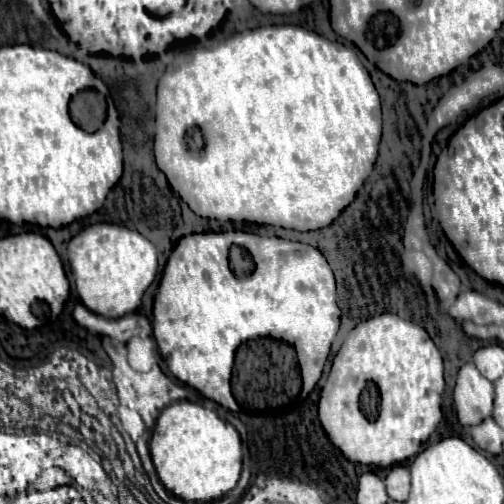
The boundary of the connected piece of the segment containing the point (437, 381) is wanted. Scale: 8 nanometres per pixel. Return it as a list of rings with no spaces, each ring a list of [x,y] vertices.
[[[382,313],[382,315],[376,315],[376,317],[370,317],[362,323],[358,323],[350,333],[348,337],[344,339],[340,351],[336,353],[334,357],[334,363],[332,363],[332,369],[330,369],[330,375],[328,375],[328,381],[326,385],[322,387],[322,395],[320,395],[320,403],[318,403],[318,417],[320,417],[320,423],[324,427],[324,431],[328,433],[330,441],[354,463],[362,463],[362,465],[376,465],[376,467],[390,467],[394,463],[402,463],[406,459],[410,459],[412,455],[416,455],[422,447],[422,443],[434,433],[436,425],[440,423],[442,419],[442,409],[440,409],[440,403],[442,403],[442,391],[444,391],[444,367],[442,367],[442,355],[440,351],[436,349],[434,341],[428,337],[428,333],[420,327],[420,325],[414,325],[412,321],[406,321],[394,313]]]

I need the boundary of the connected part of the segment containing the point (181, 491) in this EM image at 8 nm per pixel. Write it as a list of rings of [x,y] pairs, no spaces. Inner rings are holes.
[[[176,401],[162,409],[152,431],[150,455],[164,487],[176,497],[194,503],[222,499],[236,487],[242,469],[238,431],[215,410],[190,401]]]

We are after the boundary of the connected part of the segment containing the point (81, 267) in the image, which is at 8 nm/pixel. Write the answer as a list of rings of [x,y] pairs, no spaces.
[[[96,223],[80,231],[68,243],[68,259],[82,303],[104,317],[122,317],[140,305],[142,293],[156,277],[156,247],[124,225]]]

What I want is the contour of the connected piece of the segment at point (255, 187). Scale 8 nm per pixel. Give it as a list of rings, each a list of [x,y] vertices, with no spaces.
[[[266,25],[266,27],[236,33],[212,49],[194,49],[190,53],[182,53],[180,57],[176,57],[174,63],[166,67],[164,75],[158,81],[156,135],[154,135],[156,165],[160,171],[164,171],[168,183],[172,185],[174,191],[178,191],[184,203],[196,215],[208,219],[250,221],[250,223],[288,227],[298,231],[322,229],[340,215],[340,211],[354,199],[356,191],[370,175],[378,155],[380,135],[382,135],[380,97],[370,81],[368,71],[360,63],[358,55],[352,49],[340,43],[332,43],[326,37],[320,37],[318,33],[298,25]]]

